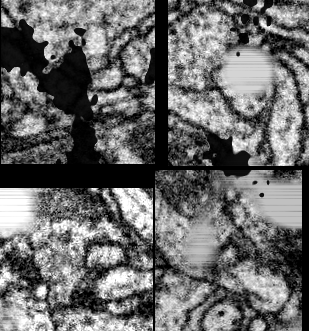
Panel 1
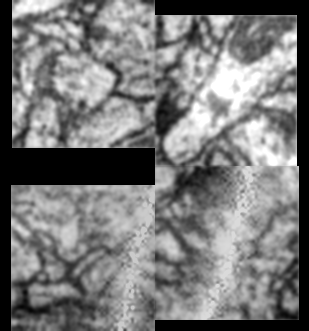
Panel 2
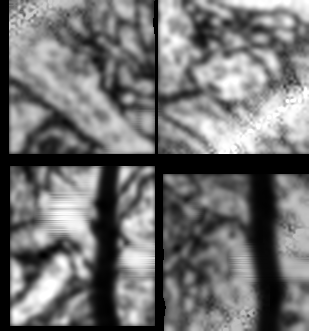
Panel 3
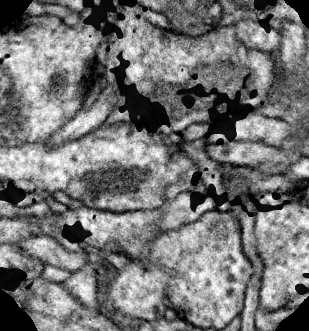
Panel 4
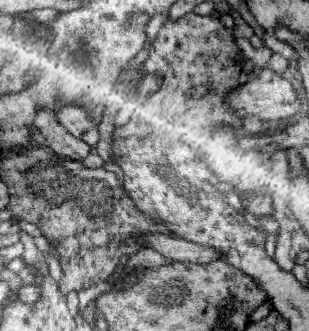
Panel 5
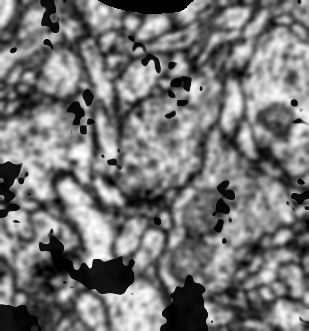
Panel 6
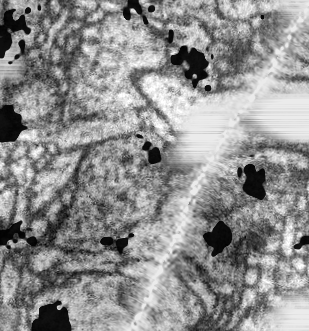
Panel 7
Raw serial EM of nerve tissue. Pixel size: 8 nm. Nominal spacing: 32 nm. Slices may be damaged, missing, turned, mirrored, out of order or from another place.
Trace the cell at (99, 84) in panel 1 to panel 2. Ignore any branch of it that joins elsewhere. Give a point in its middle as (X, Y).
(57, 270)

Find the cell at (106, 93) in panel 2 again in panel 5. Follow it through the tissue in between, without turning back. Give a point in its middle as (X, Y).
(267, 95)

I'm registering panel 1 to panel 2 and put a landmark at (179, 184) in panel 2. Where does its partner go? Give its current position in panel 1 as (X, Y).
(117, 208)

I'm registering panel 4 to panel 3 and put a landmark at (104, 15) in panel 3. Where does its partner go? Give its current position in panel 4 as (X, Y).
(53, 226)

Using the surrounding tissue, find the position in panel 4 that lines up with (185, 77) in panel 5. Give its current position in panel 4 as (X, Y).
(201, 265)

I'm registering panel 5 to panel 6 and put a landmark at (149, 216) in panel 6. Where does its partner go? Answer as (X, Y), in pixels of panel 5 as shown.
(100, 150)

